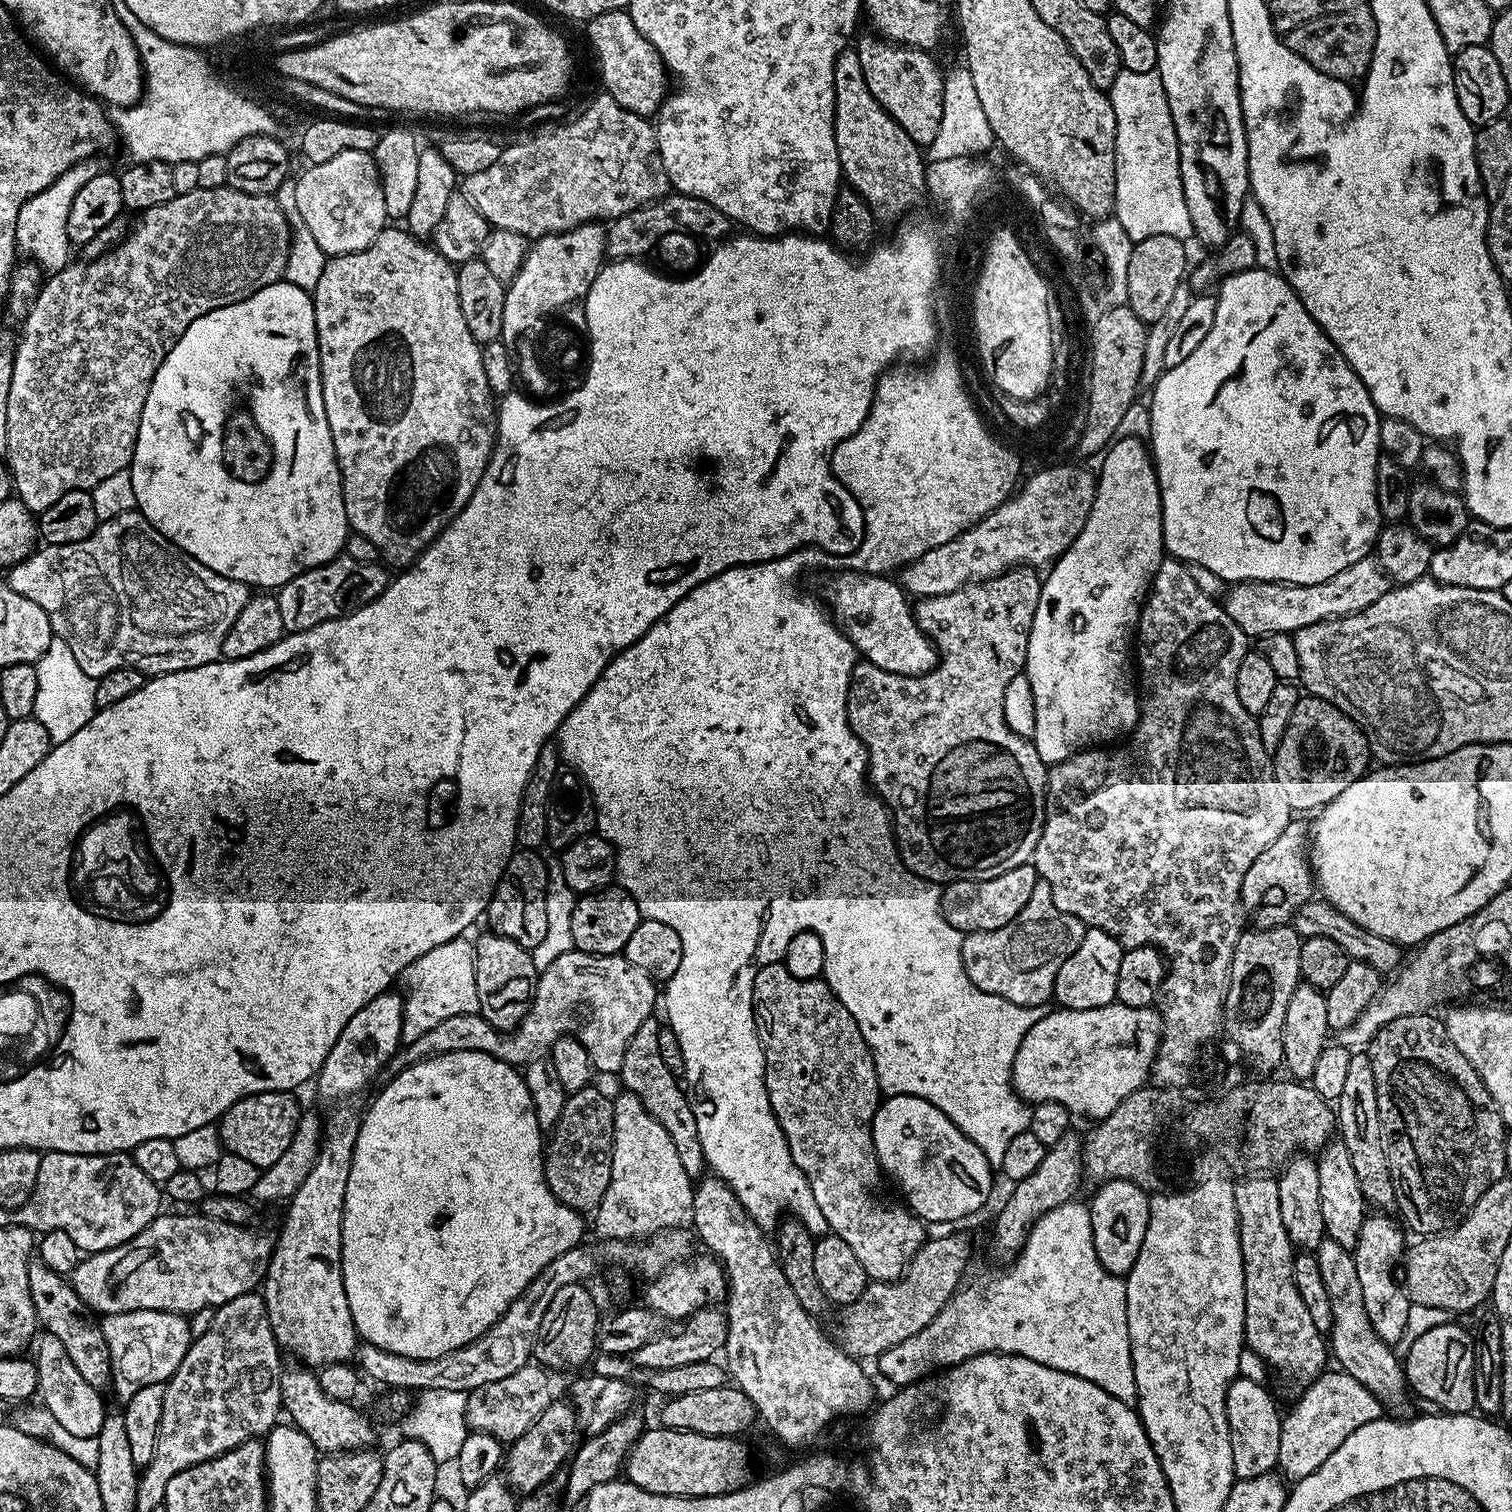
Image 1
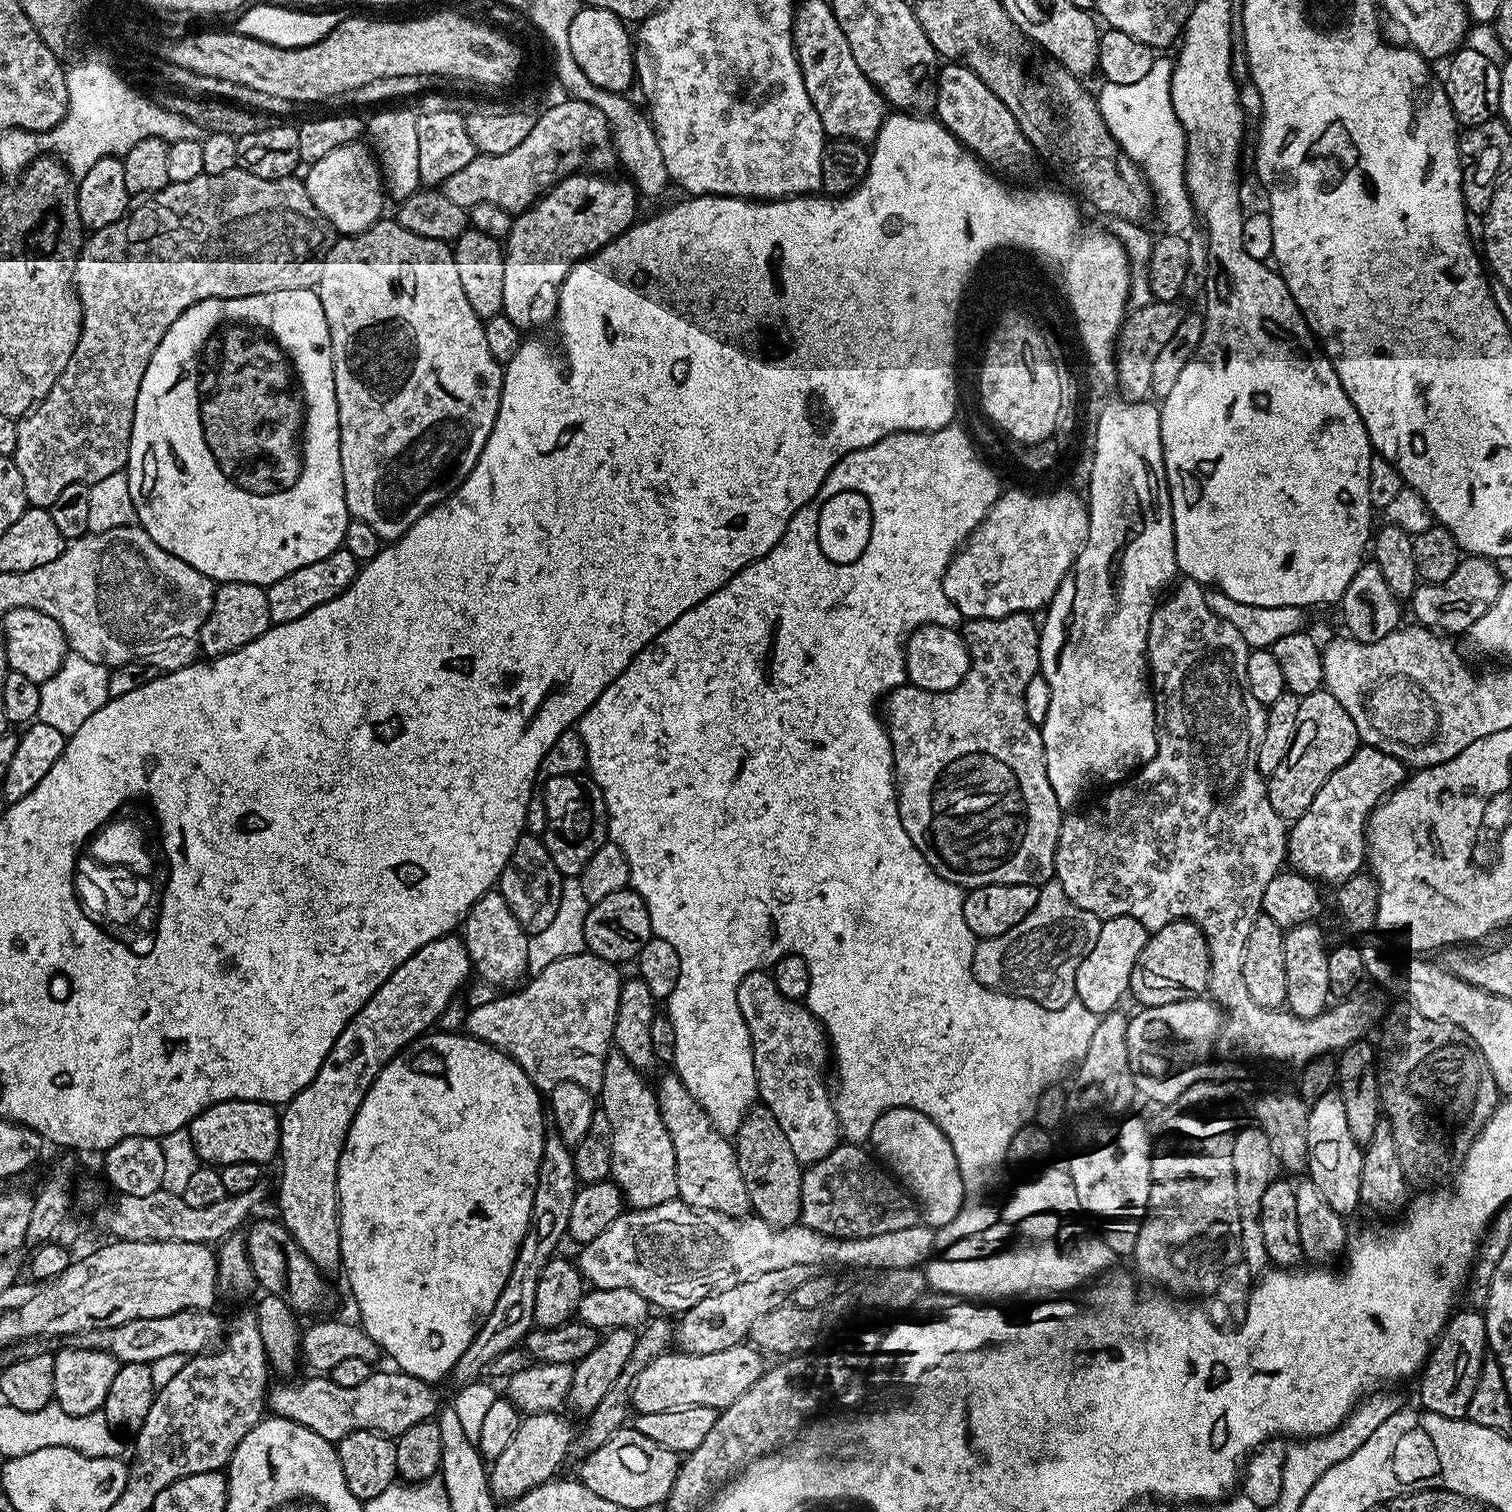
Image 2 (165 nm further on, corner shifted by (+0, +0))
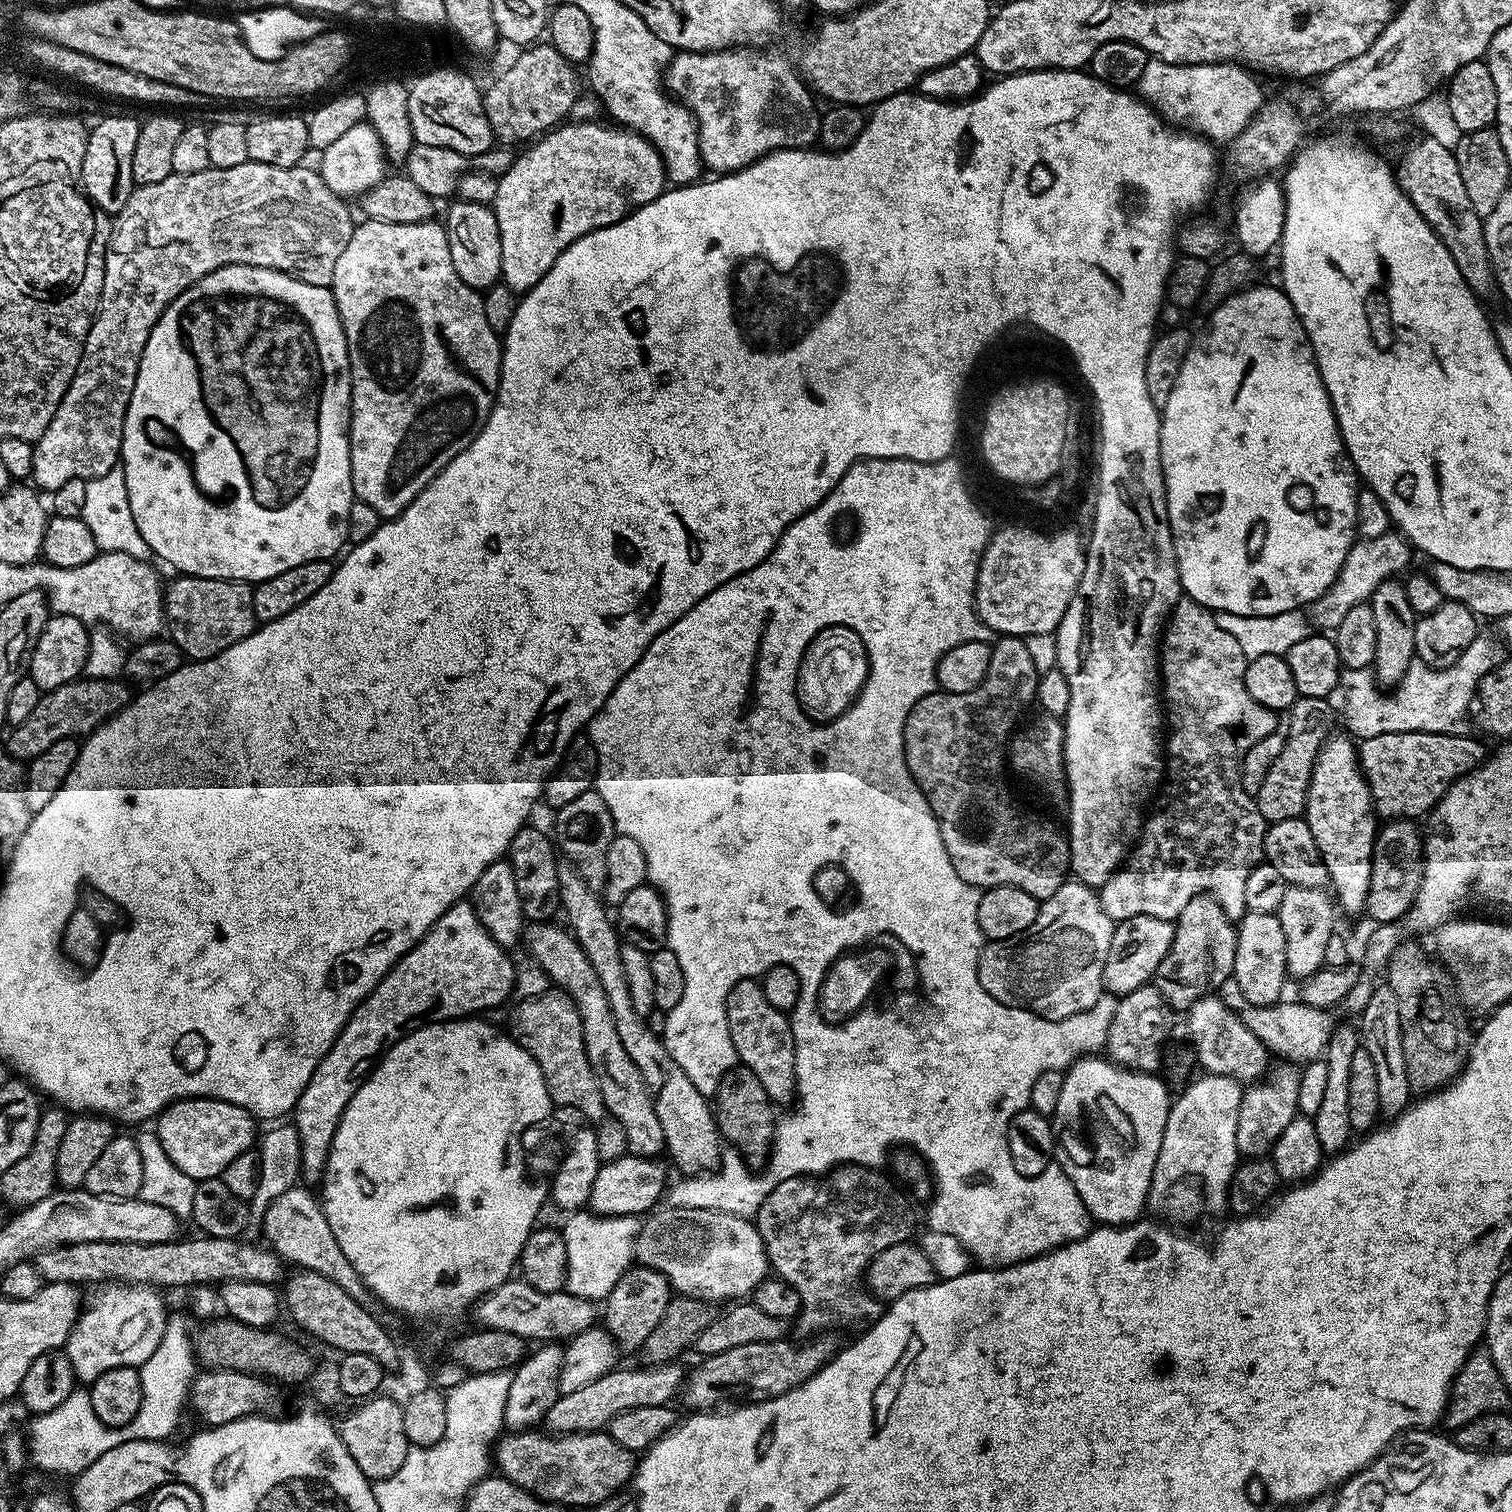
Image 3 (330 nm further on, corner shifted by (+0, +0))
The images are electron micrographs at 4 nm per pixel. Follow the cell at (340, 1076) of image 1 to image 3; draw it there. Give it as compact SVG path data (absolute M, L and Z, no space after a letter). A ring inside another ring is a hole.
M461 902L450 906L450 910L446 910L446 914L438 918L438 922L434 922L432 929L384 975L378 987L352 1011L352 1017L340 1031L334 1046L314 1070L306 1090L302 1090L296 1103L294 1125L298 1138L301 1139L300 1170L304 1180L319 1181L323 1177L340 1116L346 1110L350 1098L354 1098L369 1072L402 1037L409 1036L425 1024L438 1024L442 1020L458 1020L484 1014L487 1008L496 1008L507 996L509 998L513 995L518 968L517 965L512 965L508 956L511 955L506 949L494 942L494 938L490 938L471 903Z

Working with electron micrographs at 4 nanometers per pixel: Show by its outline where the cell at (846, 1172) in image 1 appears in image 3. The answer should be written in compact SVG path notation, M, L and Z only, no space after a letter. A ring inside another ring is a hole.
M749 978L740 980L726 998L726 1022L734 1042L737 1061L758 1074L758 1082L766 1089L773 1105L791 1105L796 1100L796 1071L794 1070L794 1038L792 1021L783 1012L770 1006L759 983Z

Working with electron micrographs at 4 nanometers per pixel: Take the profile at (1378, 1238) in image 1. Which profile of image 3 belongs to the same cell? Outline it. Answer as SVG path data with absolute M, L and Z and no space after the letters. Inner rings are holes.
M1380 982L1380 985L1377 983L1373 987L1370 1002L1366 1002L1366 1010L1359 1013L1358 1028L1362 1033L1362 1047L1374 1062L1381 1117L1401 1116L1409 1104L1413 1103L1414 1089L1406 1074L1406 1050L1402 1050L1402 1022L1398 1018L1398 998L1387 982Z

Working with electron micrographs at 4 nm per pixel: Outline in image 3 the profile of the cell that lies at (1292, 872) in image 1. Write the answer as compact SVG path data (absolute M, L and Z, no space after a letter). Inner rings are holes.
M1386 733L1358 746L1361 771L1372 794L1372 807L1380 818L1417 818L1431 813L1457 779L1471 775L1487 759L1488 750L1473 735L1444 733Z

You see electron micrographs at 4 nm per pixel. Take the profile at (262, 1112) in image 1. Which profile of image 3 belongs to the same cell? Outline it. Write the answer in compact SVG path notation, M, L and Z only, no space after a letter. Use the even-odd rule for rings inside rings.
M207 1098L175 1100L154 1120L156 1136L174 1166L178 1166L182 1174L190 1174L190 1178L197 1182L223 1177L226 1166L257 1143L256 1127L258 1124L252 1113L242 1106Z

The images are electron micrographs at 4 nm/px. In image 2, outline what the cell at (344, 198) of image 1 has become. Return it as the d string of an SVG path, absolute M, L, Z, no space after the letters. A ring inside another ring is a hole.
M363 143L338 146L338 150L326 154L326 158L318 158L318 162L312 164L310 178L303 182L310 194L310 202L318 206L337 233L354 236L381 219L383 212L380 211L386 203L381 170L376 158Z

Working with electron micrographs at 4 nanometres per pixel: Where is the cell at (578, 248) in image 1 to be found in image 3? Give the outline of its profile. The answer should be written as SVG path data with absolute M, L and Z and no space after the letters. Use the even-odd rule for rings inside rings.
M612 122L600 123L561 123L529 143L523 149L525 152L517 155L507 170L499 173L494 211L498 218L498 234L502 238L500 275L503 283L518 294L529 292L575 240L596 228L605 228L626 218L666 191L664 162L659 150L631 128Z

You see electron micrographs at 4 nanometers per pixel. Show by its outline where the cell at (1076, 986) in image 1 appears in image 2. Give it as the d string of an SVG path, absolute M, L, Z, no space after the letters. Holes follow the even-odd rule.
M1115 916L1104 920L1098 930L1098 942L1094 942L1094 950L1082 958L1076 975L1076 999L1086 1006L1094 1015L1101 1017L1111 1012L1123 996L1130 992L1130 974L1134 970L1134 962L1138 962L1138 954L1142 954L1142 946L1146 946L1150 933L1138 918Z

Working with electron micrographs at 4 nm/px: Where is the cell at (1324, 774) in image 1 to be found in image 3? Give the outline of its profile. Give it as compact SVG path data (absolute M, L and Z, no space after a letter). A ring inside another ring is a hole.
M1299 695L1296 697L1294 706L1288 709L1286 746L1282 746L1282 754L1274 758L1274 766L1270 766L1262 782L1262 790L1254 796L1258 810L1264 815L1265 821L1295 820L1305 811L1308 802L1308 787L1316 759L1322 746L1334 732L1332 708L1328 703L1329 701L1325 698Z

